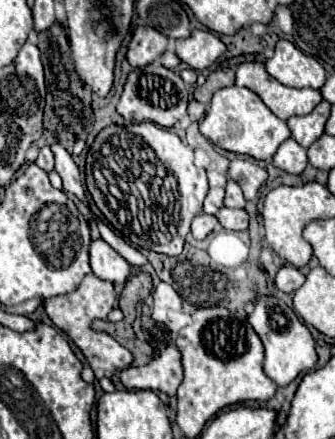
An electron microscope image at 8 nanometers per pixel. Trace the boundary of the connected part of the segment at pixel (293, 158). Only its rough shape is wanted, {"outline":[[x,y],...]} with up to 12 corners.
{"outline":[[287,139],[275,153],[273,165],[301,175],[307,149]]}

